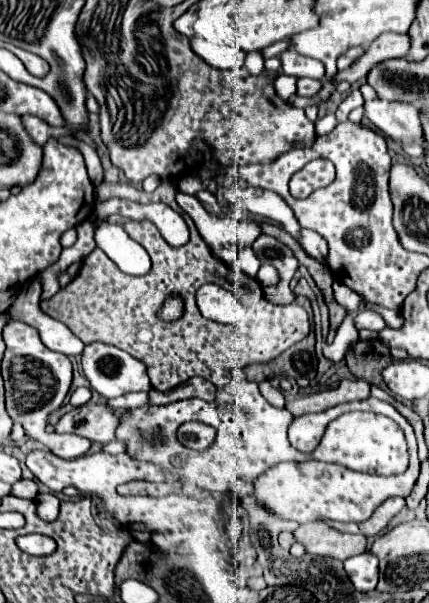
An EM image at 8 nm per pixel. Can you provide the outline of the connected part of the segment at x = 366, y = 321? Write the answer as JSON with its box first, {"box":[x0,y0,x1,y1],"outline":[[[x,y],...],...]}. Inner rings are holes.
{"box":[356,311,388,331],"outline":[[[364,311],[364,313],[360,313],[360,315],[356,317],[356,327],[358,327],[358,329],[382,331],[382,329],[386,329],[388,325],[386,325],[386,321],[384,321],[384,317],[382,317],[380,313],[376,313],[376,311]]]}

